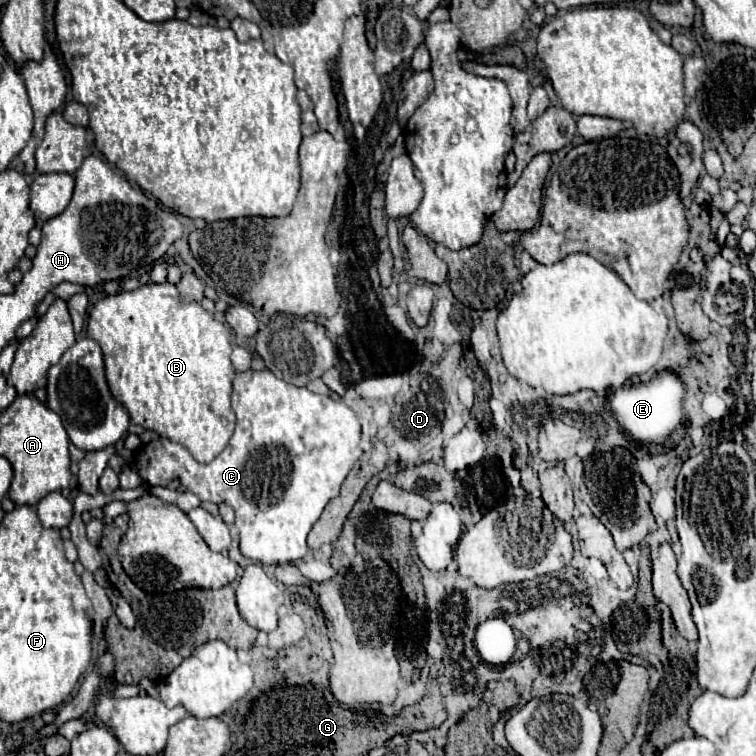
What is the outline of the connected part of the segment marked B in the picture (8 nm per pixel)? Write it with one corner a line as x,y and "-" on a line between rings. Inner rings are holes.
147,283
135,291
121,291
121,293
115,293
115,295
109,295
109,297
103,297
101,301
97,301
89,313
89,323
87,323
87,335
97,341
103,349
103,357
105,357
105,373
107,373
107,383
109,383
109,389
113,393
113,397
129,411
129,417
131,417
131,423
135,425
141,425
143,429
149,429
149,431
155,431
159,433
161,437
167,437
179,445
183,445
199,463
211,463
229,443
231,435
233,435
233,429
235,429
235,413
231,409
231,403
229,403
229,397
231,397
231,383
233,383
233,377
235,377
235,371
233,371
233,363
231,363
231,353
233,353
233,345
231,345
231,329
217,321
211,313
207,313
199,303
191,301
183,301
181,295
179,295
179,289
171,283

